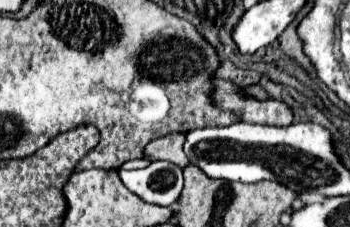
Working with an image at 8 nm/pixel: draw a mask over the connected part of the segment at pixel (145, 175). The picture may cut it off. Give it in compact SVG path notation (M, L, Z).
M156 160L142 170L122 170L120 178L132 194L156 206L176 204L176 198L182 190L182 170L164 160Z

